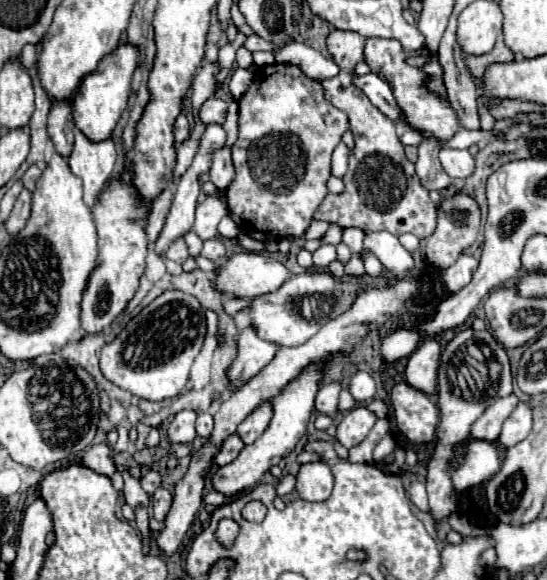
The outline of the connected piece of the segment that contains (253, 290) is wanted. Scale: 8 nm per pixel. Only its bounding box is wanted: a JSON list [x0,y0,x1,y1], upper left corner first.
[215,252,291,298]

